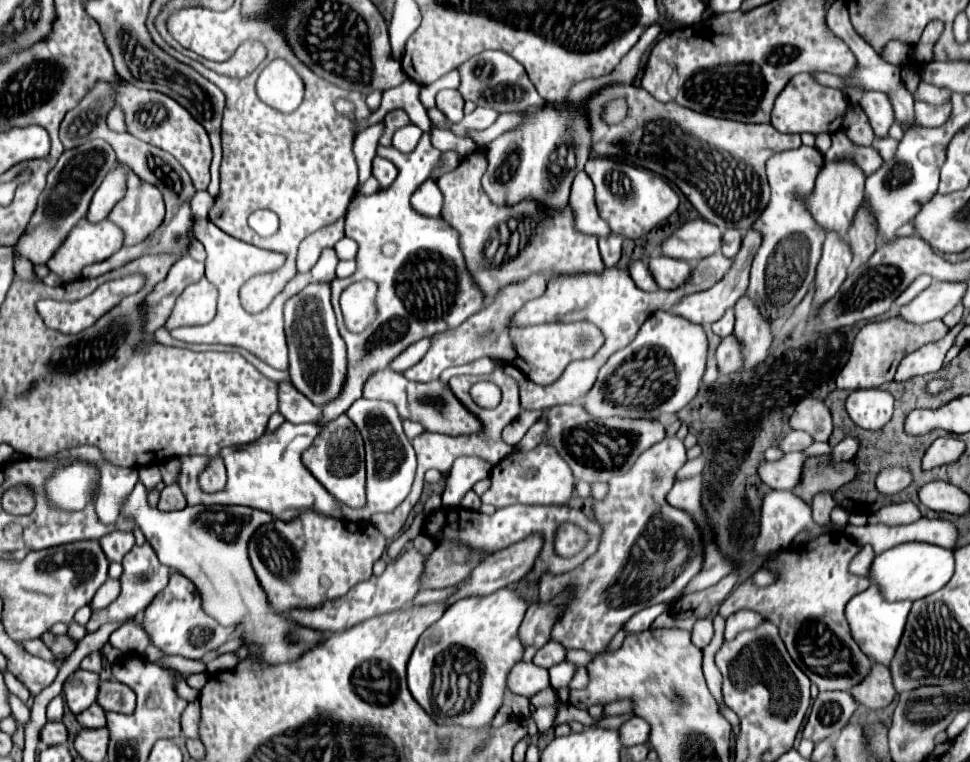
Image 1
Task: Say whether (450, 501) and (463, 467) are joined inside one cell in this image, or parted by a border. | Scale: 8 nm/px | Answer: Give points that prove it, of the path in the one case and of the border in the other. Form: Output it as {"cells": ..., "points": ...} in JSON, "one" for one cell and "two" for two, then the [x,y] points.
{"cells":"one","points":[[452,498]]}

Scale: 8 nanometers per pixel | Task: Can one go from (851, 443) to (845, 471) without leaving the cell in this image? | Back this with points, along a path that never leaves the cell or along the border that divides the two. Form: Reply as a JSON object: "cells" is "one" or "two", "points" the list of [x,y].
{"cells":"two","points":[[831,454],[832,458],[834,459],[834,462],[837,463],[855,459]]}

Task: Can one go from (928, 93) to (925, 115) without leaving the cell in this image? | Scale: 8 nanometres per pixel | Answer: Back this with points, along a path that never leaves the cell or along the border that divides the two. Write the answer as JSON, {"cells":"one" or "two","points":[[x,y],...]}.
{"cells":"two","points":[[916,101],[923,100],[924,102],[929,102],[933,105],[943,104],[947,103],[947,101],[951,101]]}

